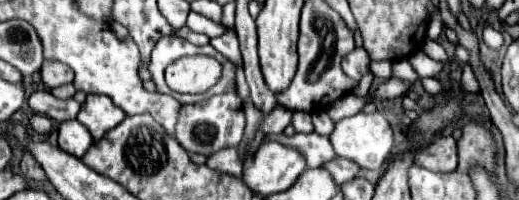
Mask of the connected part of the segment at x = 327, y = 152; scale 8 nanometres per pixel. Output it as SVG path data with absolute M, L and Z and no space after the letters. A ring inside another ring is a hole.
M295 133L295 135L267 135L269 141L279 141L285 143L287 147L295 147L305 159L307 159L307 167L321 167L325 161L331 161L335 157L335 151L329 143L327 137L321 137L317 133Z

